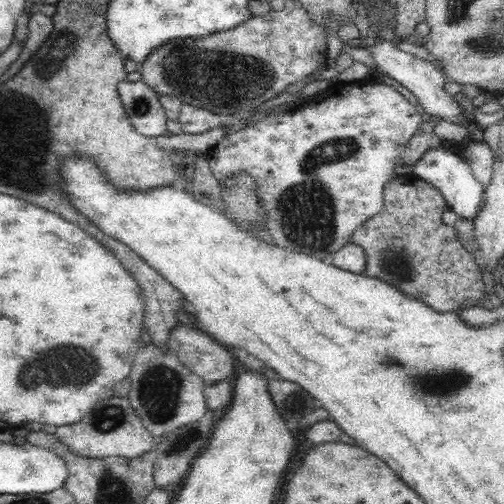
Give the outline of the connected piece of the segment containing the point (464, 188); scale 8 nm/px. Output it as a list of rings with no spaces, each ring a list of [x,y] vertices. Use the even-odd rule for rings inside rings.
[[[429,149],[417,164],[413,165],[413,174],[432,186],[436,186],[440,194],[446,199],[448,208],[455,212],[459,218],[474,219],[479,213],[478,206],[484,201],[485,188],[472,173],[468,163],[458,155],[447,153],[446,149]]]

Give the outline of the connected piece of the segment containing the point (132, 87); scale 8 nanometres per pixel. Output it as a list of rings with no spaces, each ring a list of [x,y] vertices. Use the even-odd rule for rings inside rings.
[[[140,81],[118,83],[118,92],[128,118],[134,128],[144,137],[158,137],[167,130],[169,118],[160,104],[159,93]]]

